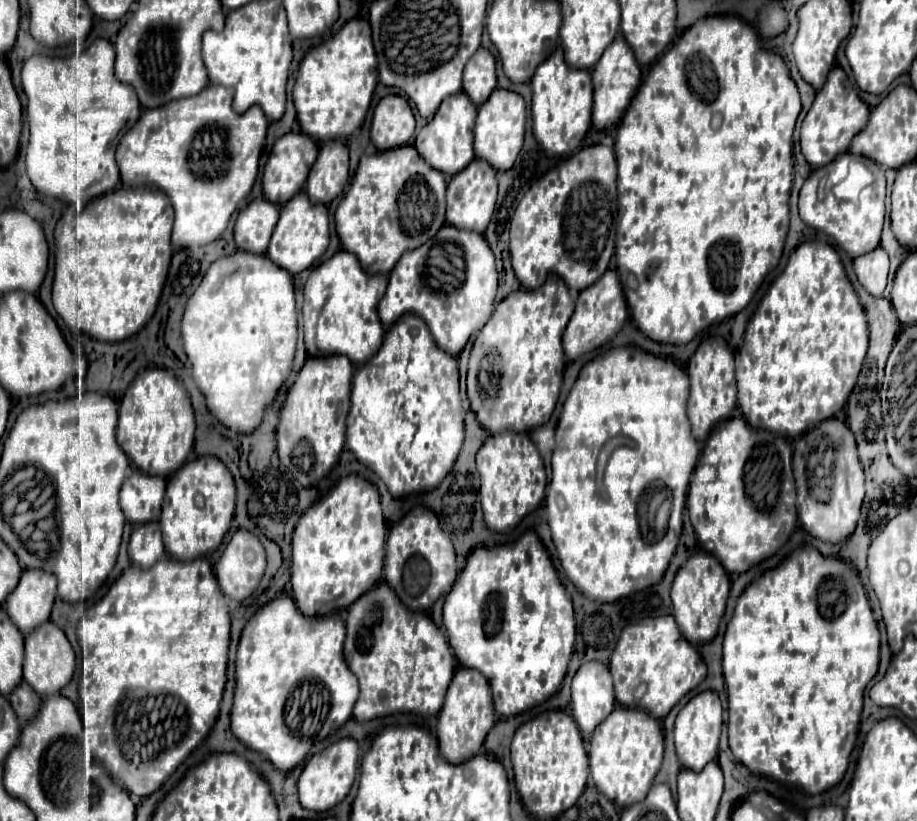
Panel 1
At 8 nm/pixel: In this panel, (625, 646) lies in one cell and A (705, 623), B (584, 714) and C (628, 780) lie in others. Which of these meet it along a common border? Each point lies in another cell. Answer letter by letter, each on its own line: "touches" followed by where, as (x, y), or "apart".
A: touches (680, 630)
B: touches (612, 684)
C: touches (641, 709)

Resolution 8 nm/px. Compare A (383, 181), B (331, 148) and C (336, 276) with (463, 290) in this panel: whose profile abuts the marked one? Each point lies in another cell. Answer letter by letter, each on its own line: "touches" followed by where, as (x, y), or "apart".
A: touches (415, 248)
B: apart
C: touches (379, 302)

